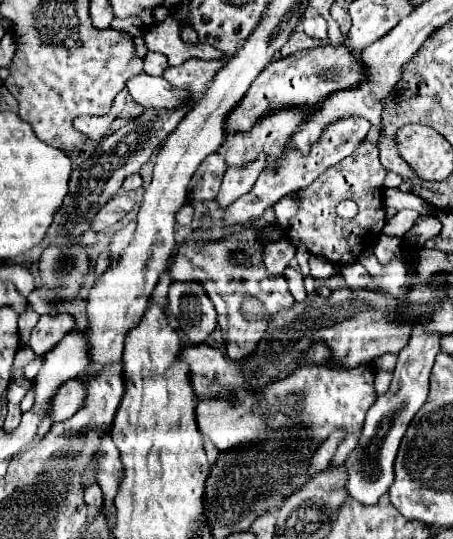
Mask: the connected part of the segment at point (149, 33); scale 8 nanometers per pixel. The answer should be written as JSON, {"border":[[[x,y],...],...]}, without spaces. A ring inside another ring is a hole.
{"border":[[[167,16],[163,22],[153,24],[145,28],[143,32],[145,46],[153,52],[161,52],[167,56],[169,66],[183,64],[189,58],[201,58],[201,60],[227,60],[227,54],[223,50],[217,50],[209,44],[197,44],[197,46],[187,46],[181,40],[181,30],[179,30],[179,20],[175,16]]]}

